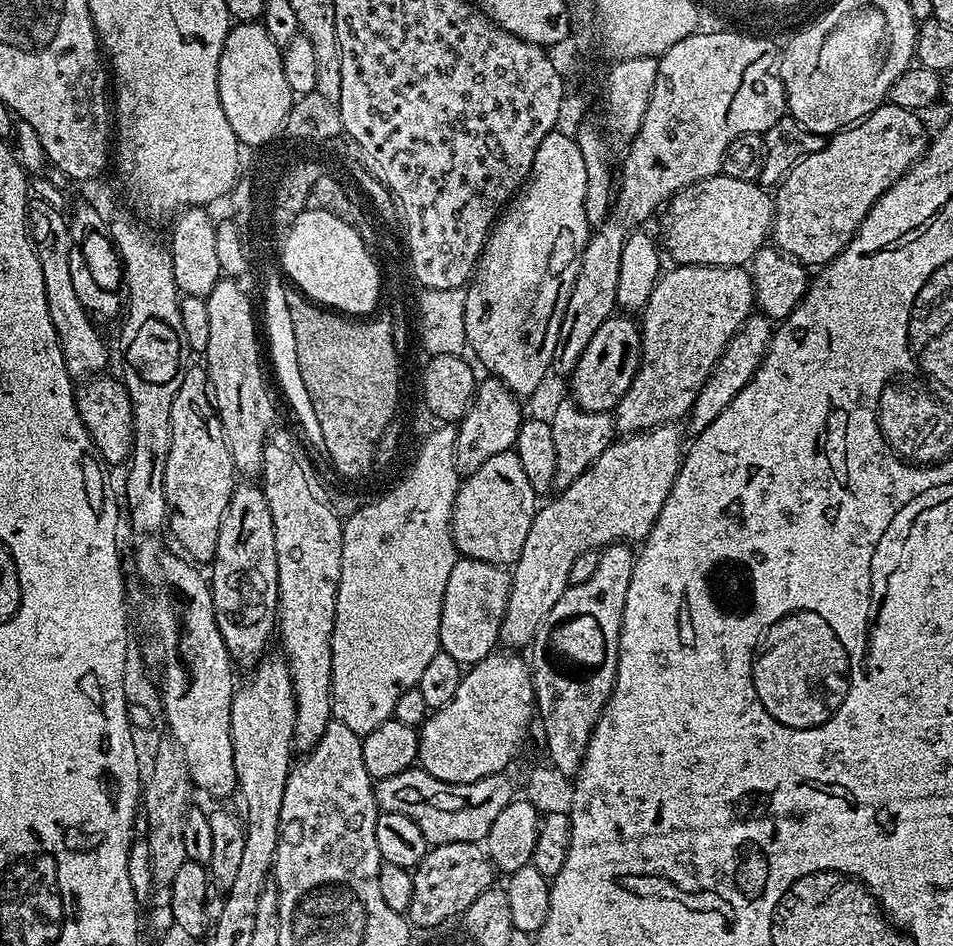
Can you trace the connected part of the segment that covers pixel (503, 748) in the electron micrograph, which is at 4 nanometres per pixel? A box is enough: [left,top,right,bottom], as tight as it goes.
[419,650,534,784]

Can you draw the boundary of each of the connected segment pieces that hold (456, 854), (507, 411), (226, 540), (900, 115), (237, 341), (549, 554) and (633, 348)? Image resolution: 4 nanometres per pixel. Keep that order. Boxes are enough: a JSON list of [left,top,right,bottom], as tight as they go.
[[407,842,494,928],[454,379,522,477],[210,482,280,670],[771,102,930,266],[206,278,273,476],[500,423,686,646],[570,314,640,413]]

